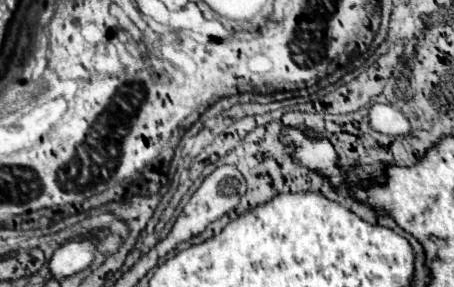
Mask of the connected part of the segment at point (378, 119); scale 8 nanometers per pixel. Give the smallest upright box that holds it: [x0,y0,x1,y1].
[368,103,410,135]

